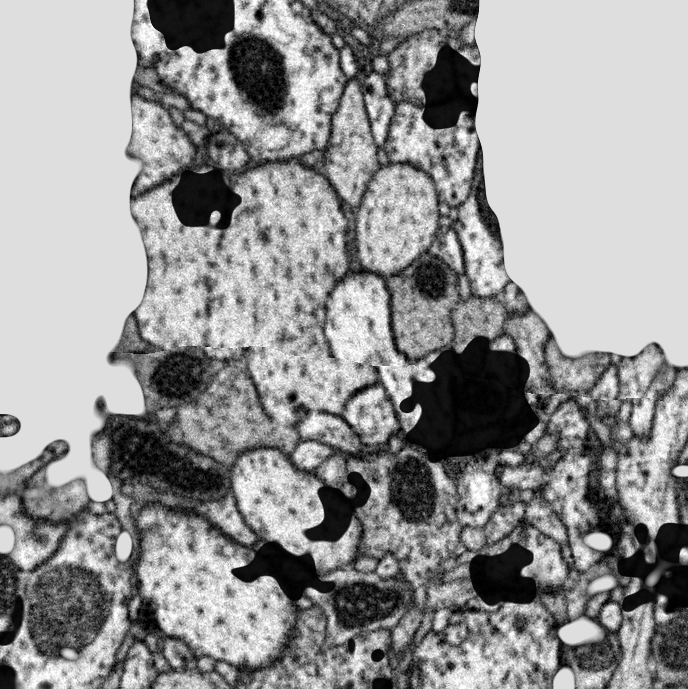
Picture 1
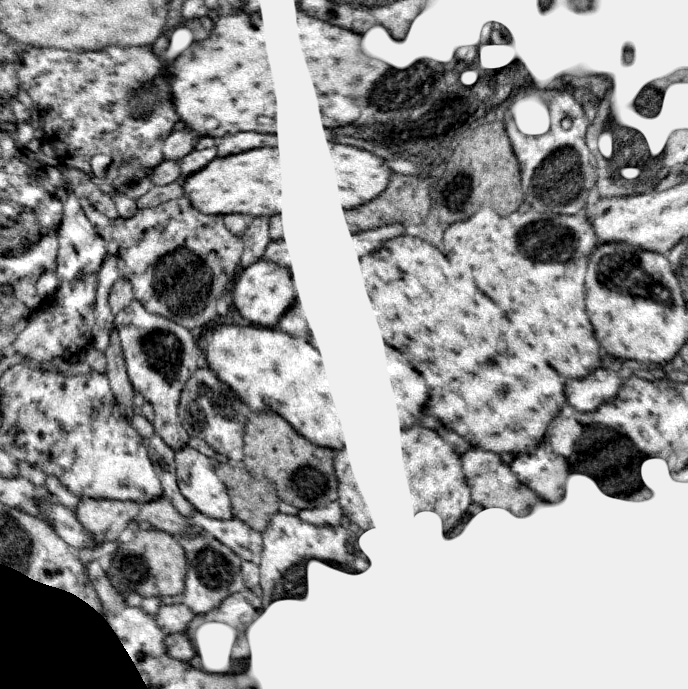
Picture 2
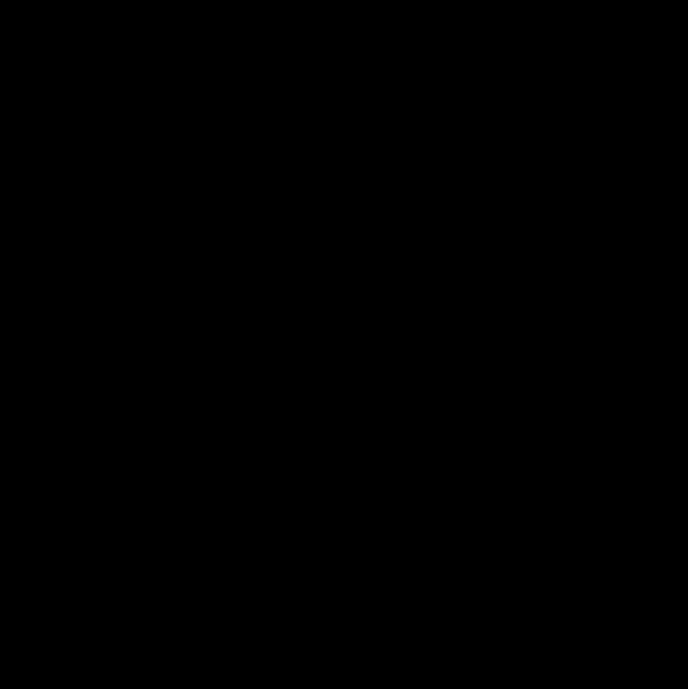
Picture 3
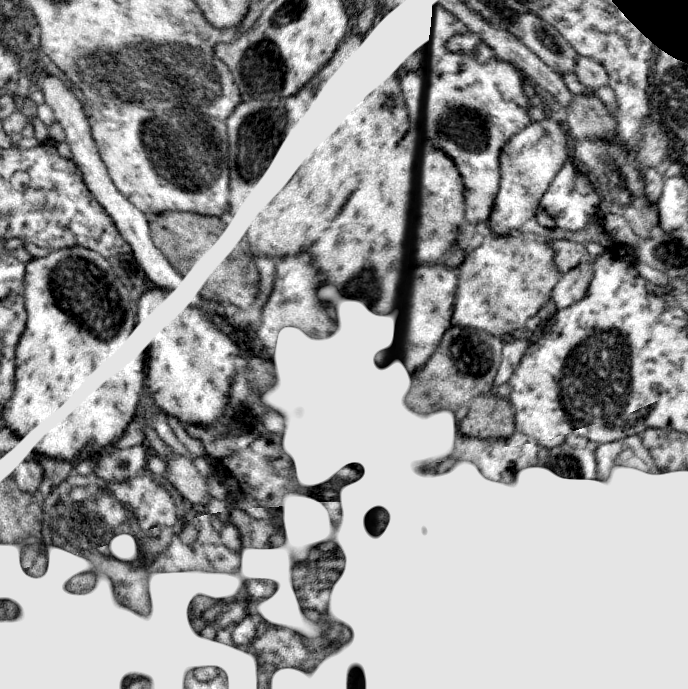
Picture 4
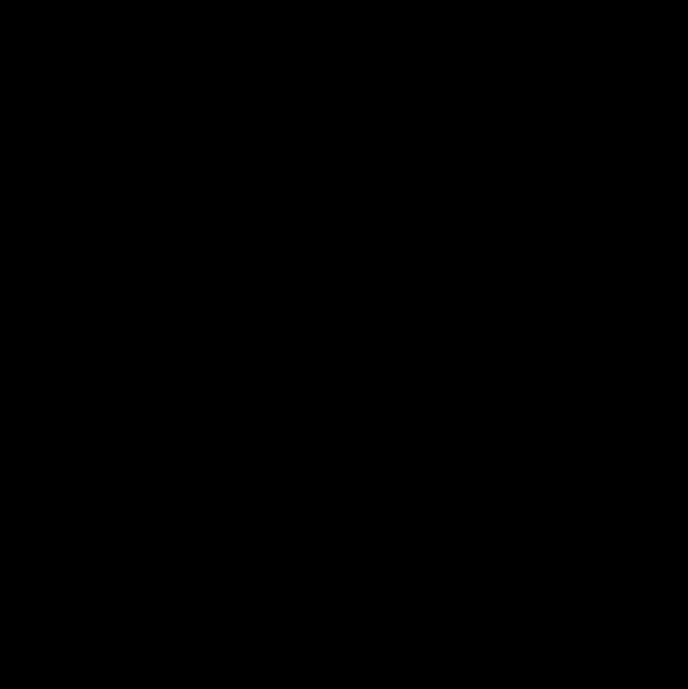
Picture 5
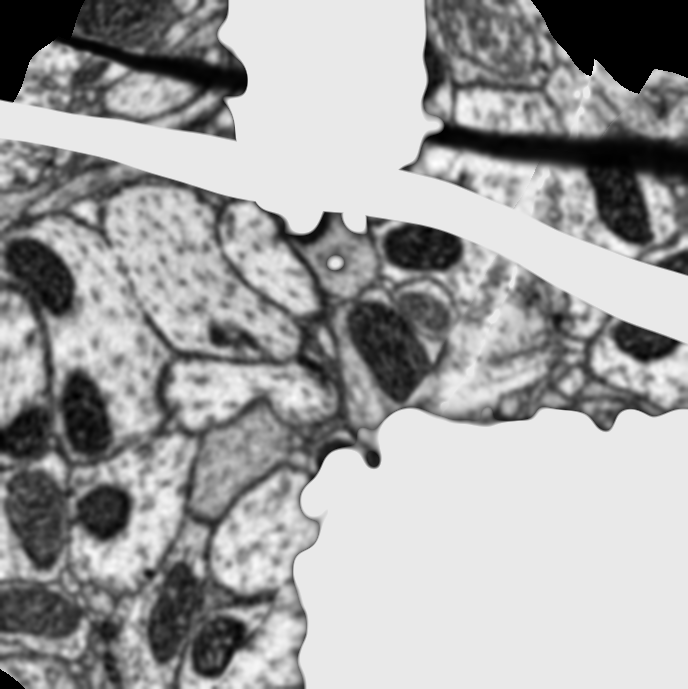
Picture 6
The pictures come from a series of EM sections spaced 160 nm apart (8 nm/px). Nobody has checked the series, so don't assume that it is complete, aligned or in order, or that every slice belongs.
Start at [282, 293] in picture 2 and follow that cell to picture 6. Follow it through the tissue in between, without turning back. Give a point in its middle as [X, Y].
[206, 393]

